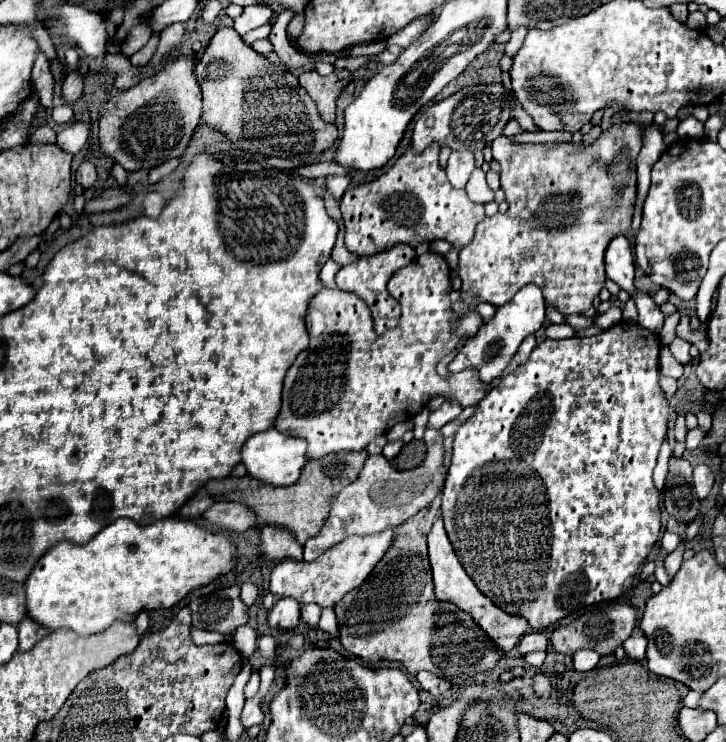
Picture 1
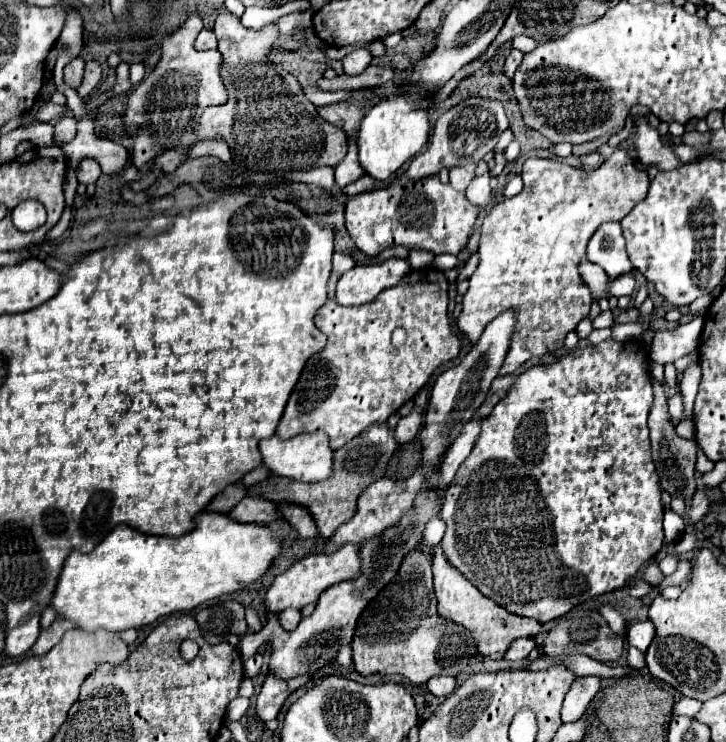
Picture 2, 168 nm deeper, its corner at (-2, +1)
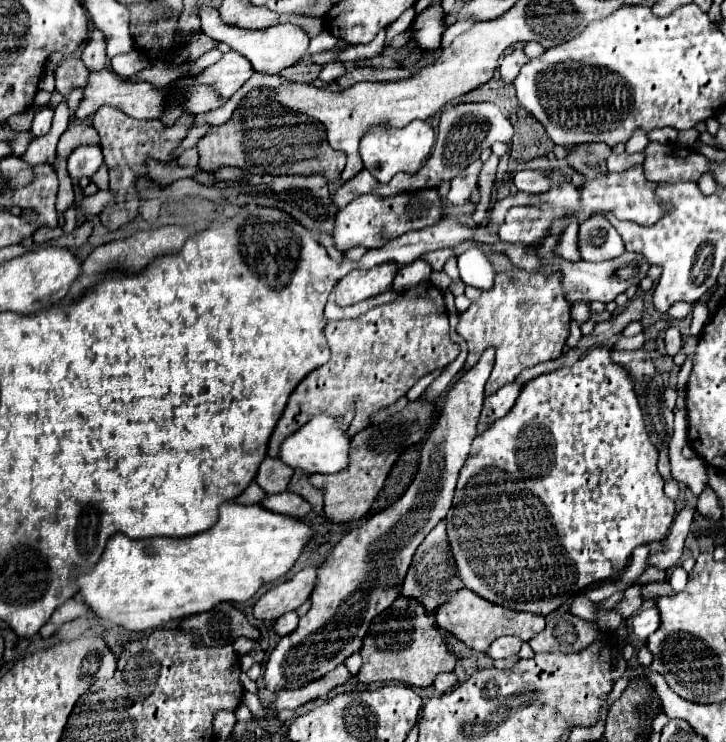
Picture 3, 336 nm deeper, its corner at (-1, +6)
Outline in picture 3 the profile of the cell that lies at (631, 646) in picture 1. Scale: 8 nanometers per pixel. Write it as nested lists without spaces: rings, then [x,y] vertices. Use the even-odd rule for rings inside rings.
[[[658,607],[638,611],[638,613],[630,619],[630,625],[632,625],[632,633],[634,633],[636,637],[640,637],[642,641],[648,639],[648,635],[654,633],[654,631],[660,627],[660,611],[658,611]]]

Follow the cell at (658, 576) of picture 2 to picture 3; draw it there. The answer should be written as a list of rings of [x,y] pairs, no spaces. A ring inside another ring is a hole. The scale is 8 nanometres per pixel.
[[[636,584],[628,587],[622,601],[614,608],[624,619],[634,616],[641,607],[643,602],[641,589],[642,585]]]

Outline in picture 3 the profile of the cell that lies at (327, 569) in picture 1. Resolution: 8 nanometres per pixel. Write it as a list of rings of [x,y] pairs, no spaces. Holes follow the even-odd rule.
[[[306,567],[292,581],[266,591],[254,605],[254,617],[260,621],[276,621],[284,613],[296,611],[310,597],[316,585],[316,569],[318,567]]]

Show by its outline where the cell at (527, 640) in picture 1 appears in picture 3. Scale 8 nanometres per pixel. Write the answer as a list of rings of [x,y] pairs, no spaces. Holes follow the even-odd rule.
[[[500,637],[488,647],[486,655],[490,659],[506,659],[510,655],[516,655],[520,651],[520,645],[522,641],[518,641],[518,637]]]

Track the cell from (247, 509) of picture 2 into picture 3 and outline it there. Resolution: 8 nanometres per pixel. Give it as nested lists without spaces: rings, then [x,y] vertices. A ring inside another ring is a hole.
[[[278,493],[278,495],[268,495],[262,503],[262,507],[282,513],[282,515],[292,515],[292,517],[304,517],[310,513],[310,503],[298,497],[296,493]]]

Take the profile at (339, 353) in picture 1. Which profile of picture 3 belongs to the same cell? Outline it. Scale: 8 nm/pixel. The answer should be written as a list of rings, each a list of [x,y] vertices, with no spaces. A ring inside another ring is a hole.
[[[422,283],[410,289],[408,293],[402,293],[394,303],[386,303],[382,307],[370,309],[356,321],[330,321],[324,329],[324,335],[330,347],[330,361],[322,365],[320,369],[312,371],[310,375],[306,375],[300,381],[300,385],[294,389],[294,393],[290,395],[290,401],[270,437],[268,457],[278,457],[280,443],[288,435],[296,433],[302,425],[306,425],[306,421],[310,421],[314,415],[322,415],[322,413],[326,415],[330,413],[332,417],[342,417],[350,409],[354,409],[356,415],[350,429],[350,437],[354,437],[358,431],[370,425],[368,419],[374,411],[392,405],[396,399],[406,395],[420,377],[432,373],[434,369],[448,367],[460,353],[458,345],[452,343],[448,335],[448,315],[446,315],[442,291],[438,291],[430,283]]]

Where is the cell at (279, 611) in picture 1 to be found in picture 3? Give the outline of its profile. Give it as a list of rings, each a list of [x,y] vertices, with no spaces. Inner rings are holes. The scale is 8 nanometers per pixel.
[[[290,611],[290,613],[284,613],[276,623],[274,623],[274,631],[280,635],[280,637],[284,637],[284,635],[288,635],[288,633],[292,633],[296,627],[298,627],[298,615],[294,613],[294,611]]]

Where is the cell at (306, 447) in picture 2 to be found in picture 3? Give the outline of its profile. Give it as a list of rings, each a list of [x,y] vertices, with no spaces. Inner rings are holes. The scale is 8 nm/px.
[[[346,413],[346,417],[330,417],[330,415],[318,415],[310,419],[302,429],[298,429],[294,435],[290,435],[282,447],[280,447],[280,459],[290,465],[304,469],[308,473],[340,473],[350,463],[350,437],[346,435],[354,413]]]

